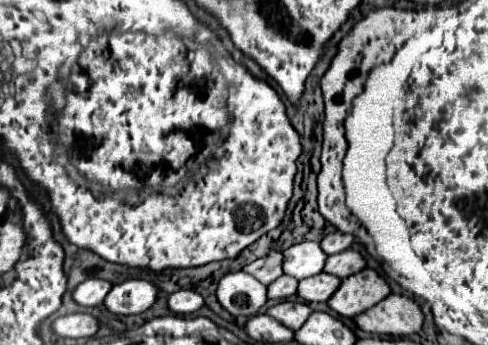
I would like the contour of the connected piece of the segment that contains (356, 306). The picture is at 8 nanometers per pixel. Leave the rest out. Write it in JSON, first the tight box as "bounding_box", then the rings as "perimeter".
{"bounding_box":[327,267,389,317],"perimeter":[[[365,267],[363,271],[343,279],[341,287],[335,291],[335,295],[331,295],[327,305],[343,317],[357,317],[359,313],[377,305],[389,293],[389,283],[375,269]]]}

